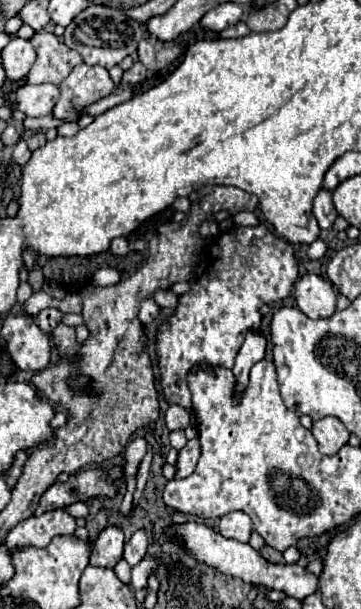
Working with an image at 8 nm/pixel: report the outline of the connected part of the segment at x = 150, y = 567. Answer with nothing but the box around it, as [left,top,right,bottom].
[132,555,158,589]

